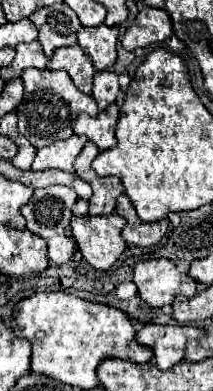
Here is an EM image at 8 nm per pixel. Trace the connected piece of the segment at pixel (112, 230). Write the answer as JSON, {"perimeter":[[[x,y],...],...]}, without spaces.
{"perimeter":[[[118,214],[74,216],[70,226],[82,258],[96,270],[110,270],[126,248],[126,242],[120,236],[124,218]]]}

